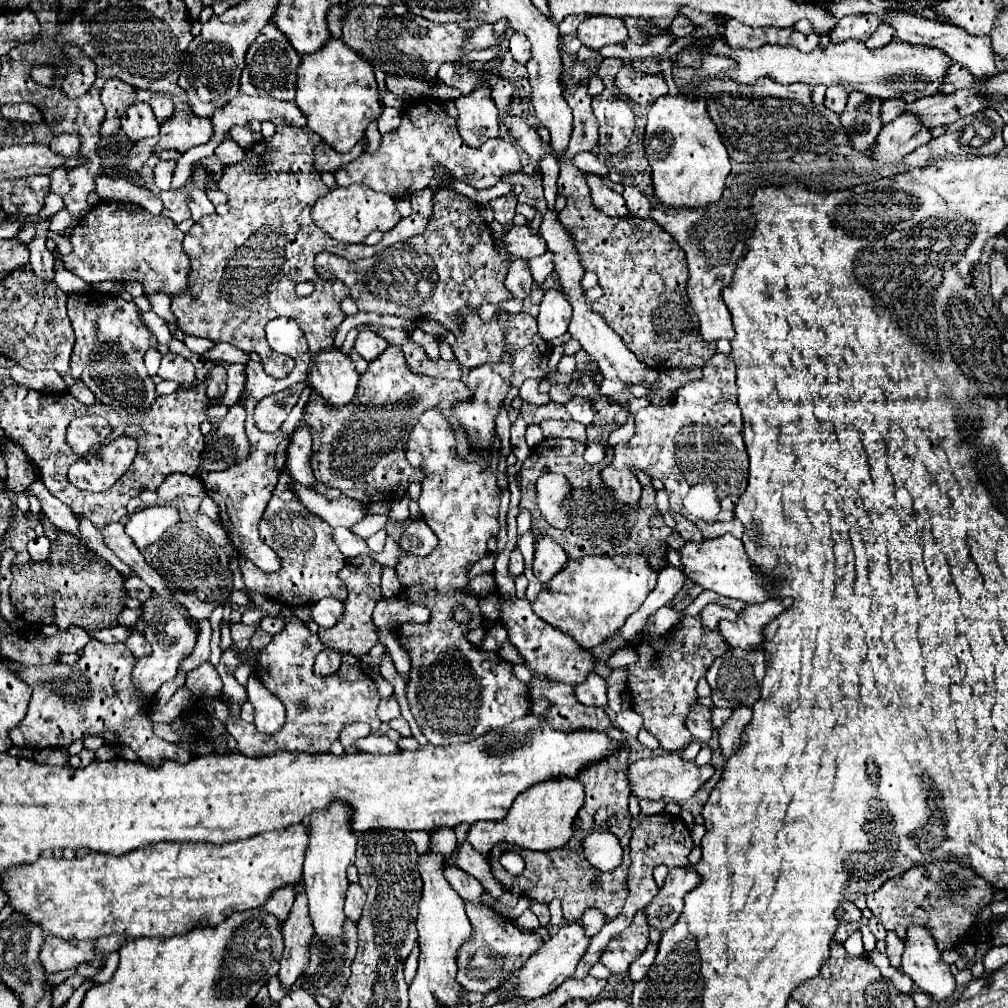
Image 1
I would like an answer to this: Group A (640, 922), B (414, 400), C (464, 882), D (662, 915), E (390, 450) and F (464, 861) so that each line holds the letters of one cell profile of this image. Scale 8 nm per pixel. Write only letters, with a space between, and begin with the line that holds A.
A
B E
C
D
F

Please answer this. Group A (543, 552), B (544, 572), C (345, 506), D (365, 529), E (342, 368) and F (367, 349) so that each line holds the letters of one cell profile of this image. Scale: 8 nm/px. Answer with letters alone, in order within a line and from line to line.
A B
C
D
E
F

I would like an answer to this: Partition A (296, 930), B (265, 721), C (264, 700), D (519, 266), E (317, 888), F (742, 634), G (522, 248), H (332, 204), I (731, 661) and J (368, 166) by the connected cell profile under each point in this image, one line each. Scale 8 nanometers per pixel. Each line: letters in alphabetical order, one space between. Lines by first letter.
A
B C
D
E
F
G
H
I
J

